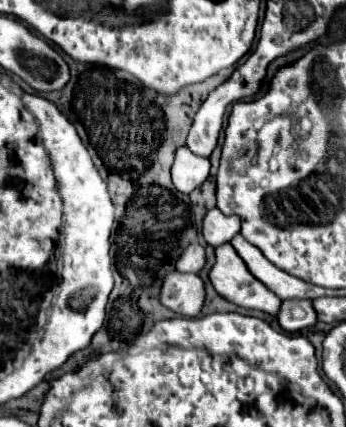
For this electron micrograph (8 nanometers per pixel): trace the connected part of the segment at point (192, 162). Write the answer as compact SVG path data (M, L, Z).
M187 147L177 149L175 163L171 169L175 189L189 195L193 189L197 189L207 179L209 167L211 167L209 159L191 153Z

